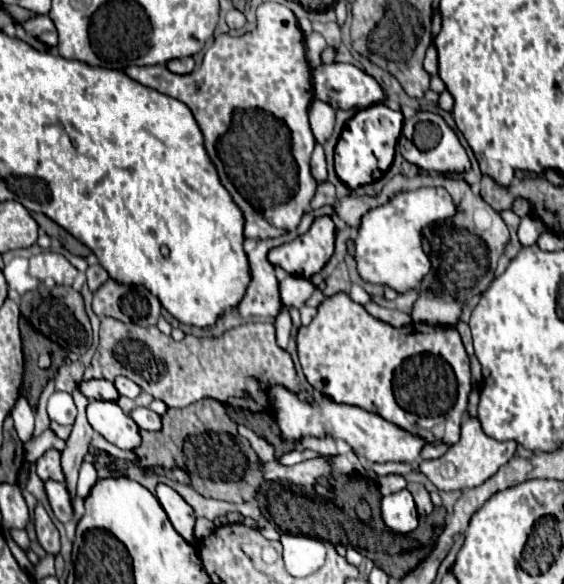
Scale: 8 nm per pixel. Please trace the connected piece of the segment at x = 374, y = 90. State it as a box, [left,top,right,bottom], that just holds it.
[314,63,386,109]

